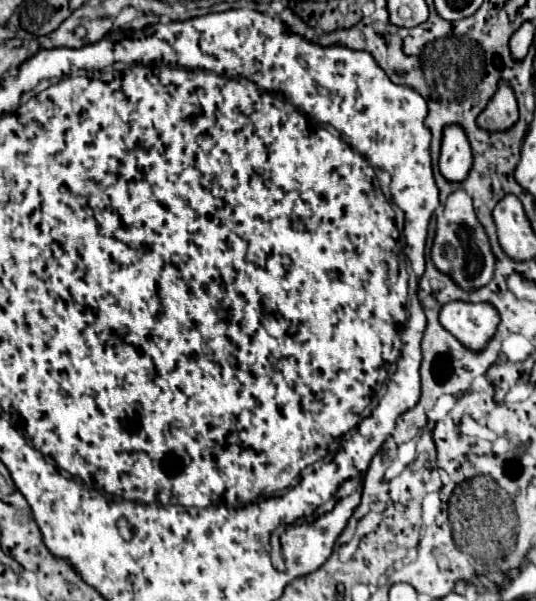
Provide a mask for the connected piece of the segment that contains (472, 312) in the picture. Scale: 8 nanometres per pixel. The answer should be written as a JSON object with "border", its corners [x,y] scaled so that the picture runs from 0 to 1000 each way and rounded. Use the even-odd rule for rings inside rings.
{"border":[[[841,501],[823,514],[819,537],[845,554],[860,574],[894,587],[927,551],[931,521],[912,504]]]}

